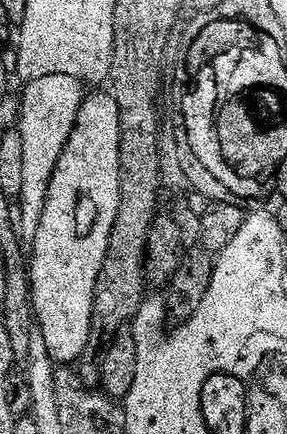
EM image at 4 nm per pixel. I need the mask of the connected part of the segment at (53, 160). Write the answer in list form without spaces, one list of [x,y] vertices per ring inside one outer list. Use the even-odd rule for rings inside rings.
[[[50,74],[46,78],[27,81],[28,88],[22,95],[18,131],[22,138],[22,194],[18,197],[18,231],[25,245],[32,245],[38,234],[38,226],[42,222],[42,210],[46,210],[46,198],[50,190],[50,178],[54,178],[54,170],[58,166],[58,158],[62,158],[62,150],[66,150],[66,142],[76,125],[78,110],[86,95],[86,88],[81,81],[70,78],[66,74]]]

